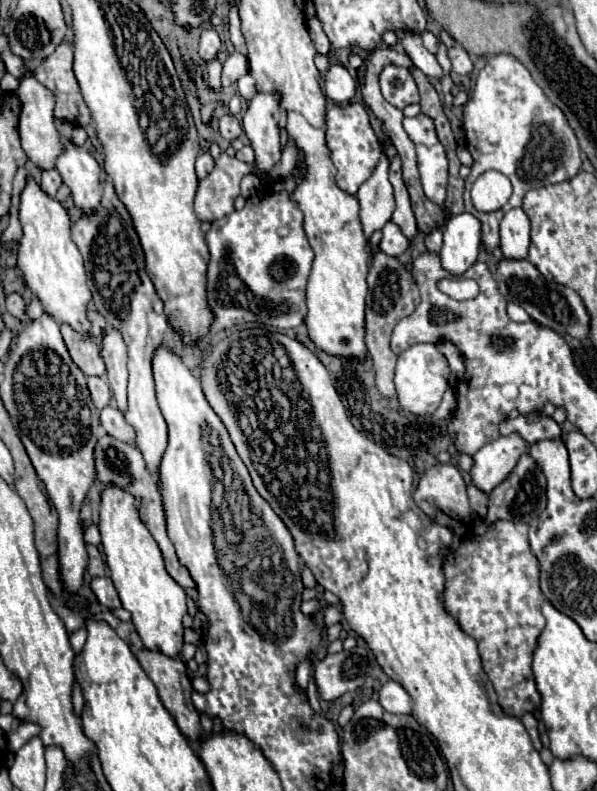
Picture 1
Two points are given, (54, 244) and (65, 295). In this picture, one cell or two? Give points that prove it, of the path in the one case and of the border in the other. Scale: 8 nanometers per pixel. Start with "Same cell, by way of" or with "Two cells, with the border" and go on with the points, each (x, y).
Same cell, by way of (68, 288)

